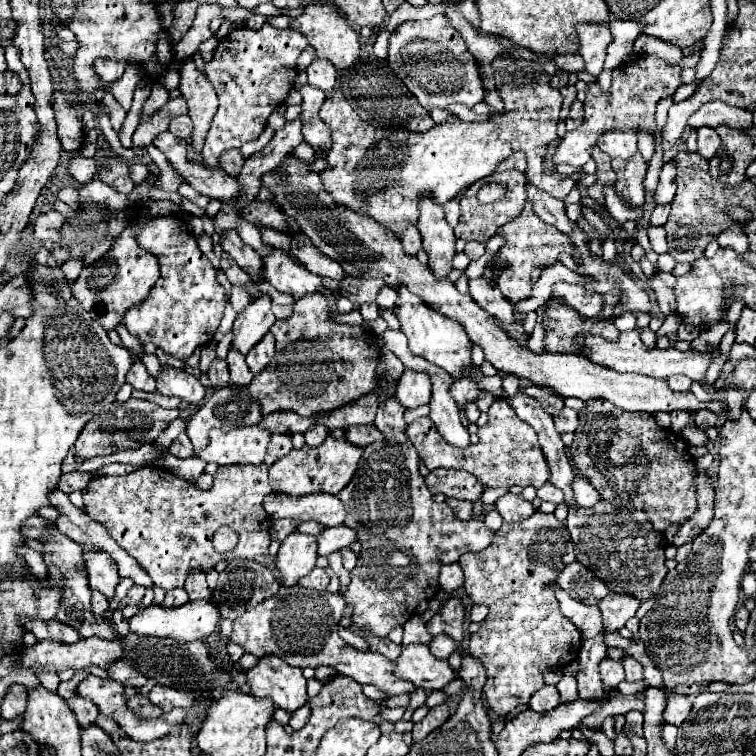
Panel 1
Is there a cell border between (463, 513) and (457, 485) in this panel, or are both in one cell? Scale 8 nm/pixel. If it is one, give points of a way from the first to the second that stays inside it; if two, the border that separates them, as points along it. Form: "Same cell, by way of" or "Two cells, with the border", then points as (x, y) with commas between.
Two cells, with the border (447, 498), (461, 499), (464, 501), (469, 501), (473, 504)

